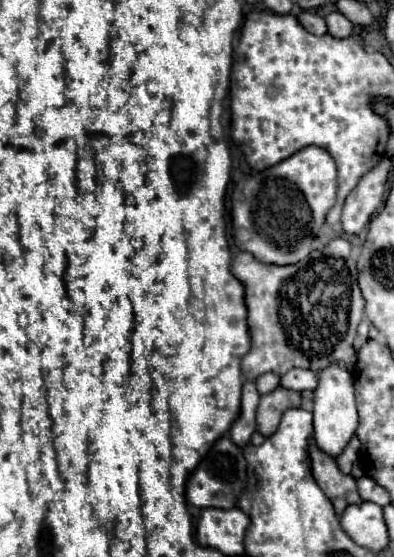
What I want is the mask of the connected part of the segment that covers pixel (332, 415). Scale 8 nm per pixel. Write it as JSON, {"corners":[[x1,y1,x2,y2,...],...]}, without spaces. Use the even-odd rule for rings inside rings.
{"corners":[[330,364,328,368,318,372,320,384,314,390,314,402,312,402,312,414,314,414,314,442,322,452,336,458,344,452,350,438,356,434,358,428,358,412,356,412,356,400,354,400,354,376,340,368,338,364]]}

